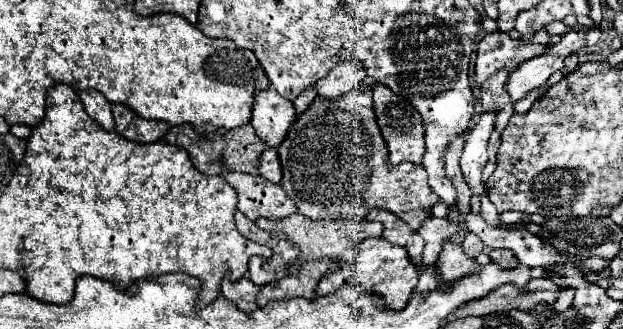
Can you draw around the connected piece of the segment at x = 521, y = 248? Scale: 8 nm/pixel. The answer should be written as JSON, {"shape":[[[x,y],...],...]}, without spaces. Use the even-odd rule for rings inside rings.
{"shape":[[[464,213],[462,215],[468,229],[472,233],[476,233],[482,243],[490,249],[510,249],[516,259],[526,265],[526,267],[550,267],[554,263],[574,263],[576,267],[580,267],[580,261],[574,257],[564,257],[562,253],[558,253],[552,245],[544,245],[540,237],[532,235],[526,229],[516,229],[516,231],[508,231],[508,229],[492,229],[484,223],[482,215],[474,215]]]}

